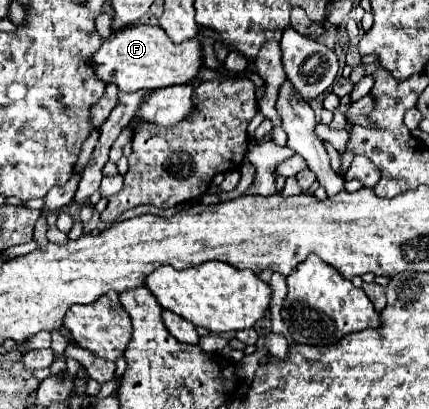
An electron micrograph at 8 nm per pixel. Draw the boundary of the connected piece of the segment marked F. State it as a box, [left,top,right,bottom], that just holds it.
[88,25,202,93]

